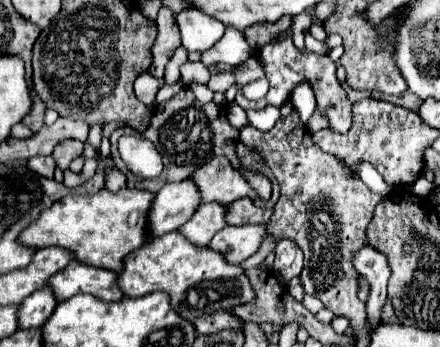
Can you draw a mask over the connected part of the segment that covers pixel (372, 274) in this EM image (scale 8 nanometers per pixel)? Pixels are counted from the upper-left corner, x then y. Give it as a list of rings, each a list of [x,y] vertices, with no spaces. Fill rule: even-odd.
[[[364,246],[354,256],[354,266],[358,272],[370,282],[370,298],[366,302],[368,320],[372,322],[372,328],[380,322],[380,310],[386,302],[386,284],[390,278],[390,262],[384,252],[378,248]]]

